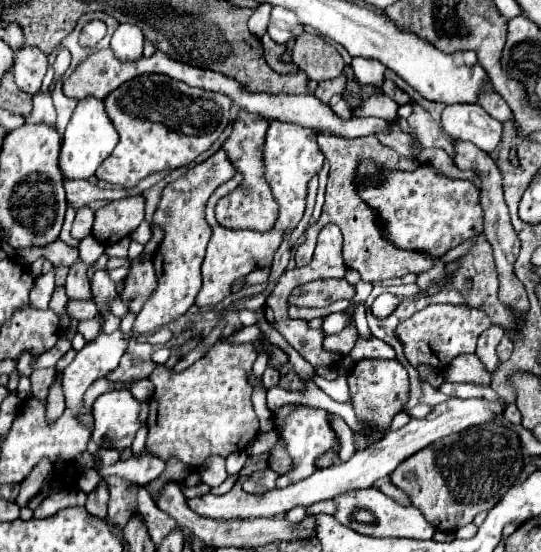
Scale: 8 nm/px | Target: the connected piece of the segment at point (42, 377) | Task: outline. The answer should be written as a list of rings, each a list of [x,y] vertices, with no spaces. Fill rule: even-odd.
[[[54,368],[34,370],[32,376],[30,376],[30,382],[32,382],[32,396],[34,396],[34,398],[40,398],[40,400],[46,400],[48,388],[50,388],[50,384],[54,382],[54,378],[56,378],[56,370],[54,370]]]

